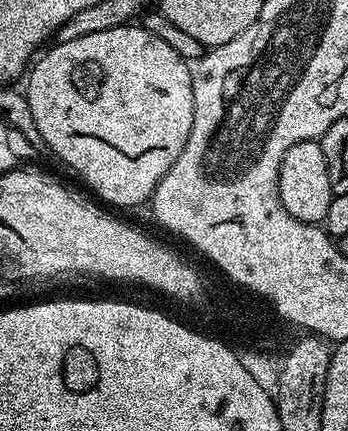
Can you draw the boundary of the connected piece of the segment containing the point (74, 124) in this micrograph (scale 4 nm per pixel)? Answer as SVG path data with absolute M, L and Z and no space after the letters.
M140 23L119 25L110 31L97 31L95 35L82 35L82 39L70 39L70 43L56 43L52 47L49 53L41 52L26 73L26 96L30 103L30 112L34 115L34 123L42 135L47 152L50 151L58 160L65 161L102 200L109 201L112 205L140 205L143 201L145 204L158 187L162 175L170 171L174 159L182 155L182 147L186 147L186 139L194 123L192 69L189 62L184 61L182 55L178 55L178 51L174 51L162 39L158 39L158 35L146 31Z

